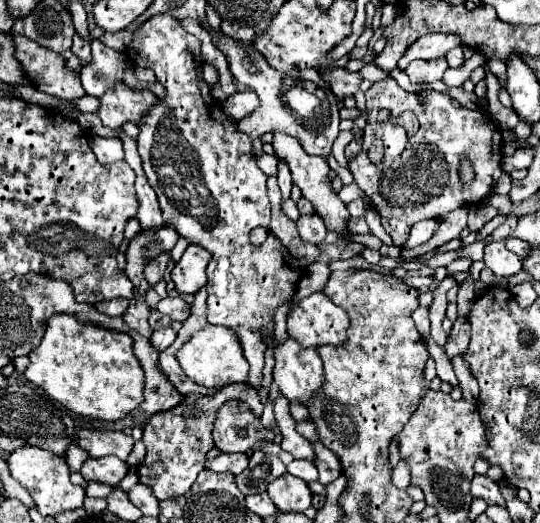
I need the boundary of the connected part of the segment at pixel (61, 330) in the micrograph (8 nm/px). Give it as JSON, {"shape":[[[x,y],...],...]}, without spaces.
{"shape":[[[55,315],[51,321],[47,321],[45,335],[41,343],[29,353],[29,367],[25,371],[25,377],[39,385],[51,399],[65,405],[69,411],[79,413],[83,417],[91,419],[105,419],[105,421],[117,421],[129,415],[133,409],[137,409],[143,403],[143,369],[139,361],[135,361],[133,355],[133,341],[125,333],[99,329],[95,325],[87,325],[81,321],[75,321],[73,315]]]}

